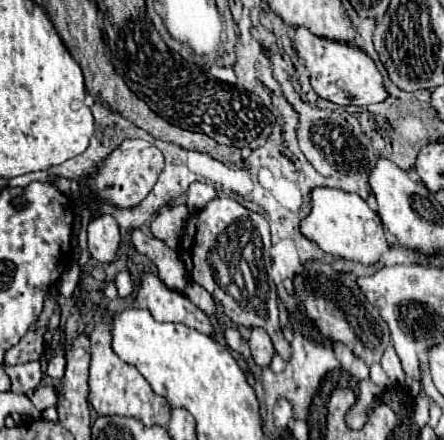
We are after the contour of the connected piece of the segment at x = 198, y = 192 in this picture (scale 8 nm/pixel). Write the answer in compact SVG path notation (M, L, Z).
M195 181L195 183L189 185L189 191L187 191L187 199L185 199L185 203L187 203L189 211L193 213L193 211L199 211L199 209L201 209L209 199L213 199L215 195L217 195L217 191L215 191L215 187L213 187L211 183Z

